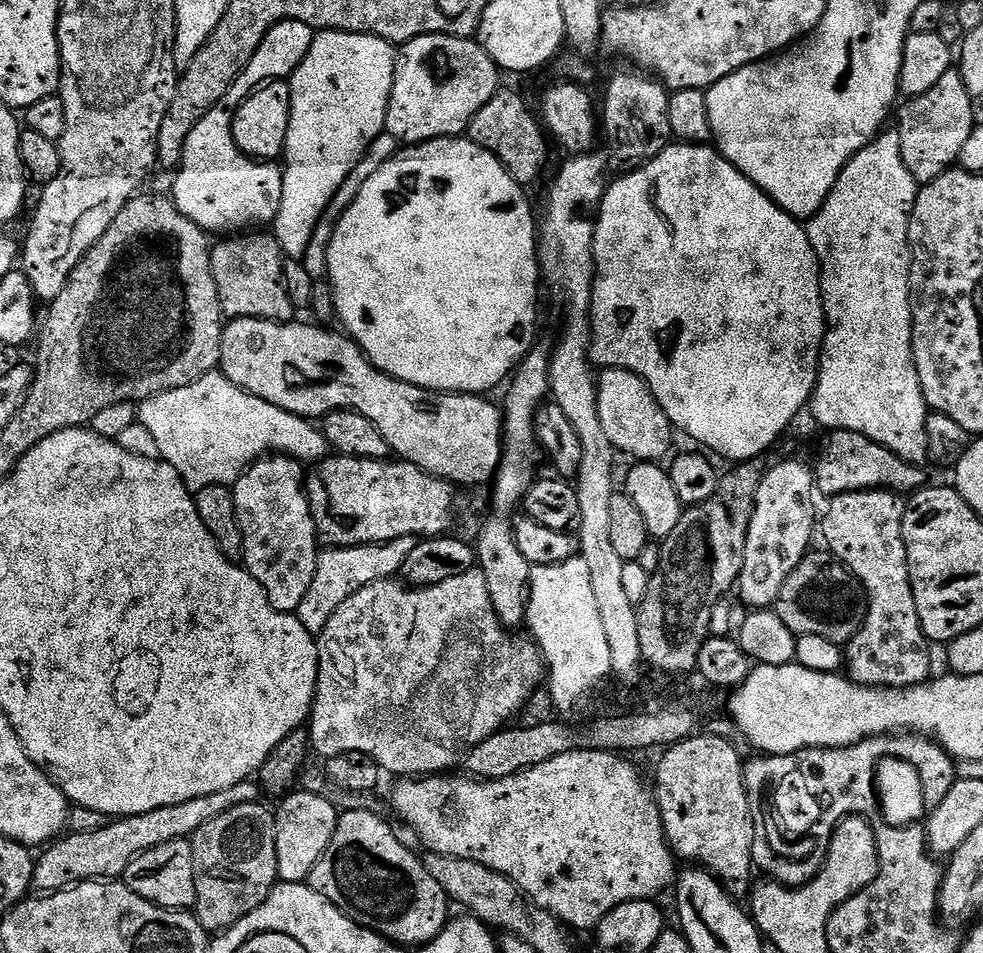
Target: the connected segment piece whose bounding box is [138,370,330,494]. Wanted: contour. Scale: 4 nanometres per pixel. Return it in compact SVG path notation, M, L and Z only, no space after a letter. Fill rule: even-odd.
M219 370L206 373L190 386L139 401L138 423L154 434L164 463L180 475L193 494L206 486L235 484L251 464L269 454L319 462L330 452L328 439L309 417L290 414L234 386Z

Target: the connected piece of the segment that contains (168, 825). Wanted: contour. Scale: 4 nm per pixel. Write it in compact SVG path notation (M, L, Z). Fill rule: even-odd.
M255 779L243 780L238 782L238 786L230 786L227 790L217 790L215 794L206 794L202 798L190 798L190 802L162 806L141 816L113 819L104 829L72 832L41 851L45 852L36 860L32 879L35 891L51 894L63 892L65 888L75 888L90 880L115 881L123 877L125 870L142 854L146 854L146 850L154 850L154 846L162 846L166 842L188 840L198 830L202 830L206 822L222 818L222 814L226 814L226 810L234 810L234 806L257 803L261 796L261 785Z

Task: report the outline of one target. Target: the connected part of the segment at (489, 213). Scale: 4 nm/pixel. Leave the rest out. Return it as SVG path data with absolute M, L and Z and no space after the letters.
M443 136L437 140L428 140L425 144L409 147L403 154L397 154L391 160L387 160L382 166L378 166L378 170L374 170L374 174L370 174L370 178L366 178L362 190L358 190L358 198L354 198L354 202L342 214L342 218L330 238L326 279L332 284L333 298L336 303L336 316L338 320L344 323L345 329L343 328L343 331L356 341L357 346L363 350L364 355L367 356L374 367L384 372L387 376L392 376L396 380L413 384L419 388L431 388L433 392L459 392L461 394L488 394L491 388L498 387L500 383L503 385L515 373L516 369L524 361L524 357L532 351L537 343L536 323L540 320L540 312L536 307L540 304L540 292L542 296L540 254L538 251L538 216L537 213L532 213L532 204L528 201L528 196L524 192L527 191L509 174L506 166L502 166L502 162L498 162L498 158L494 158L494 154L490 154L490 150L478 146L470 138L457 138L455 136Z

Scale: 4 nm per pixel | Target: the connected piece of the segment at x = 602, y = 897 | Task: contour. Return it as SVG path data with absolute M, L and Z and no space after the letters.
M585 750L558 754L542 766L501 780L468 778L464 784L452 784L444 774L404 778L392 792L392 804L420 835L428 852L490 866L490 870L513 880L537 908L554 914L579 933L597 928L602 918L622 902L656 898L678 875L677 857L664 839L660 808L649 793L644 793L644 784L628 760L614 752Z

